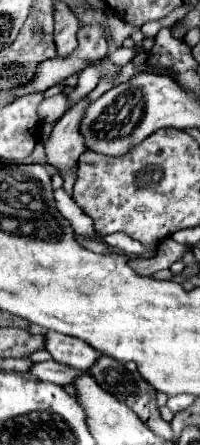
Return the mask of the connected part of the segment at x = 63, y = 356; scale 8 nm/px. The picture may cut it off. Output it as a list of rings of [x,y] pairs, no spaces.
[[[52,330],[44,334],[44,340],[46,340],[46,350],[52,354],[56,362],[70,364],[72,368],[78,368],[78,370],[90,368],[90,364],[94,364],[102,356],[86,342],[72,338],[72,336],[52,332]]]

